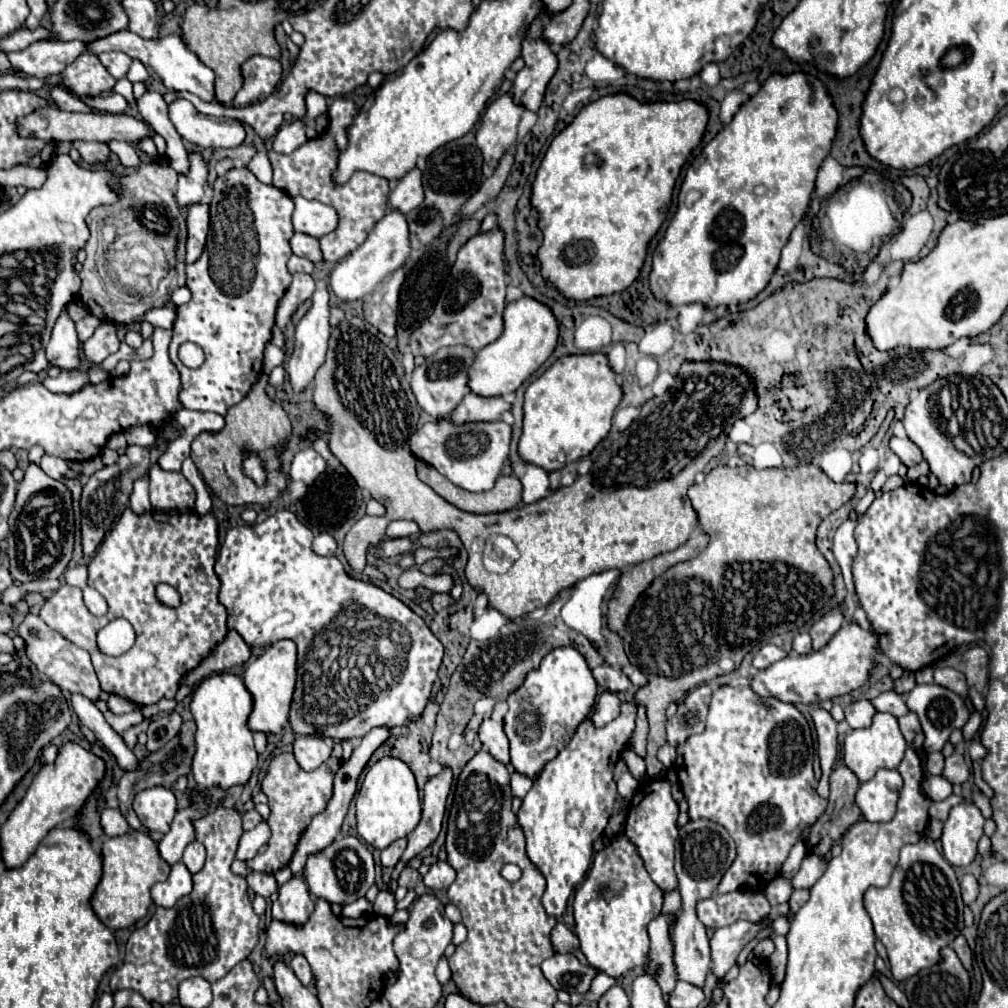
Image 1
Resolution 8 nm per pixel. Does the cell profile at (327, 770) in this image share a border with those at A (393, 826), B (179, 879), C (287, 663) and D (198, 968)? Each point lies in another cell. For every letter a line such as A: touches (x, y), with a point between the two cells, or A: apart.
A: apart
B: apart
C: apart
D: touches (234, 871)

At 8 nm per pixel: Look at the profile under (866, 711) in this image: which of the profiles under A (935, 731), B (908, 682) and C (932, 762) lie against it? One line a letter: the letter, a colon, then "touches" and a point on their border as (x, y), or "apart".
A: apart
B: apart
C: apart

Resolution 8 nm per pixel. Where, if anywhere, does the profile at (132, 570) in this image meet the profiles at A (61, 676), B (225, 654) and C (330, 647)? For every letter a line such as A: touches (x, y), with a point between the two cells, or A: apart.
A: touches (75, 645)
B: touches (203, 658)
C: touches (218, 590)

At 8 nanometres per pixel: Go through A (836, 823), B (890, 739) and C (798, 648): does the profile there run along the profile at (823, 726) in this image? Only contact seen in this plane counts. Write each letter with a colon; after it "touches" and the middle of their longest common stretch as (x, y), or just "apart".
A: touches (829, 779)
B: touches (840, 747)
C: apart

